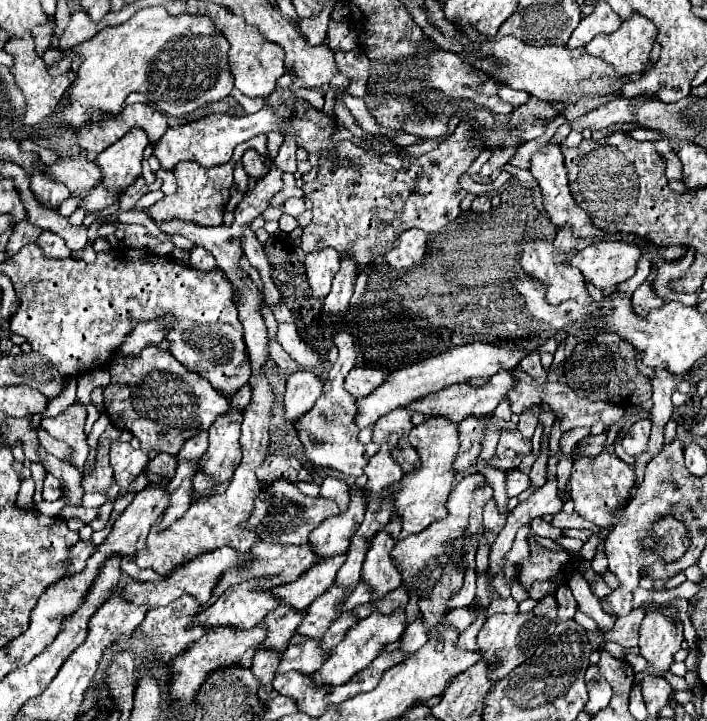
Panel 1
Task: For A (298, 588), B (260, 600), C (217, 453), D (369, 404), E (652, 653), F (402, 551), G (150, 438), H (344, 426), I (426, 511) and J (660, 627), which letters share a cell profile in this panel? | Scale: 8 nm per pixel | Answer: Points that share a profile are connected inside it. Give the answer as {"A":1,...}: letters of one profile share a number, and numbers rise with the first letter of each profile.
{"A":1,"B":2,"C":3,"D":4,"E":5,"F":6,"G":7,"H":8,"I":9,"J":5}

